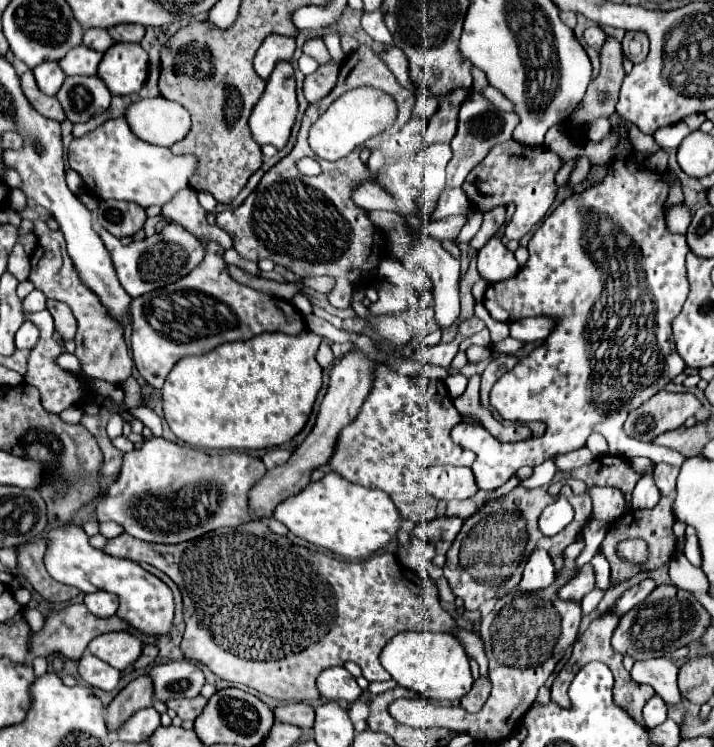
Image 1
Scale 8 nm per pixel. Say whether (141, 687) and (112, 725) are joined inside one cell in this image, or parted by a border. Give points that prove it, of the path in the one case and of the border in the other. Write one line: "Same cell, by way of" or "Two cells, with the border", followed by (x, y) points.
Same cell, by way of (128, 707)

